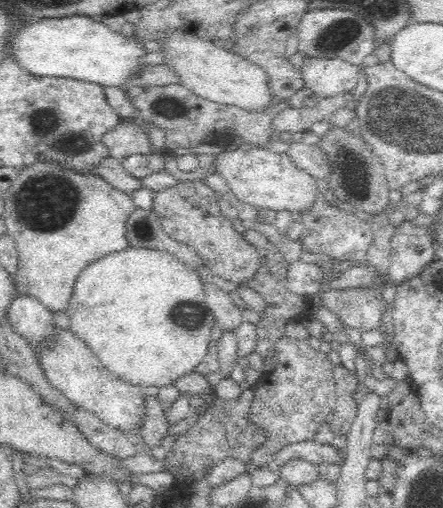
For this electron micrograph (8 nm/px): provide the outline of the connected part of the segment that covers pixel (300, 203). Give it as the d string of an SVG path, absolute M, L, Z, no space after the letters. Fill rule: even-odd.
M251 146L233 151L225 149L217 154L216 160L214 172L226 180L230 187L228 192L238 201L250 204L256 209L265 208L270 214L282 210L300 214L308 209L320 194L317 179L298 168L286 153Z

